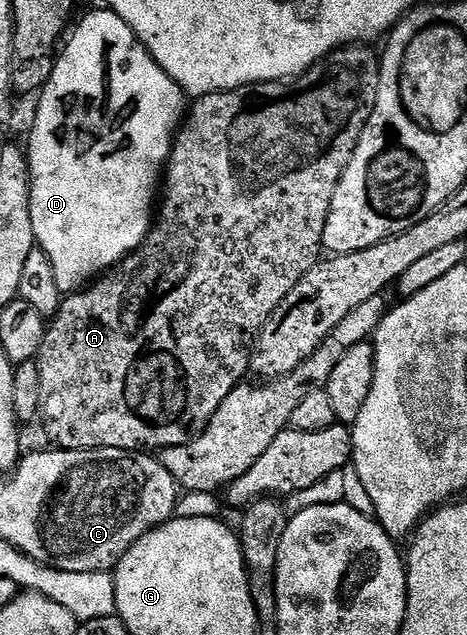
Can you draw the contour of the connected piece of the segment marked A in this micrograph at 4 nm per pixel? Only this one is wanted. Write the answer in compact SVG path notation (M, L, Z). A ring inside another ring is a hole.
M366 43L344 45L341 49L335 49L333 53L328 54L327 57L323 57L322 60L316 62L307 73L303 73L300 77L284 81L262 81L258 85L245 85L239 89L229 89L223 93L209 93L208 95L197 98L189 106L188 112L185 114L184 120L181 122L180 128L175 136L174 145L170 148L170 160L167 161L164 170L164 188L160 193L160 204L157 206L156 216L153 218L150 230L147 231L146 238L142 240L142 245L138 249L133 249L121 263L103 273L101 277L87 285L85 289L63 296L62 305L46 326L46 334L44 335L42 346L36 358L40 373L40 417L42 421L43 419L46 420L46 429L50 432L50 437L54 440L53 444L57 448L161 451L168 447L186 445L193 437L199 437L203 433L208 427L212 415L216 415L220 403L224 403L224 399L228 399L230 392L243 384L245 377L242 376L245 373L249 374L251 372L250 359L252 356L252 346L258 334L261 333L264 323L274 314L276 307L280 307L280 303L286 298L288 291L292 291L292 287L296 287L296 283L300 283L300 279L304 279L304 275L308 275L310 268L313 265L317 265L323 256L322 240L324 239L324 223L328 223L328 211L332 207L332 199L336 195L336 187L340 183L340 179L344 175L344 171L356 151L356 143L360 139L360 135L364 131L364 127L376 107L376 91L380 87L380 57L377 52L373 53L370 49L373 48Z

